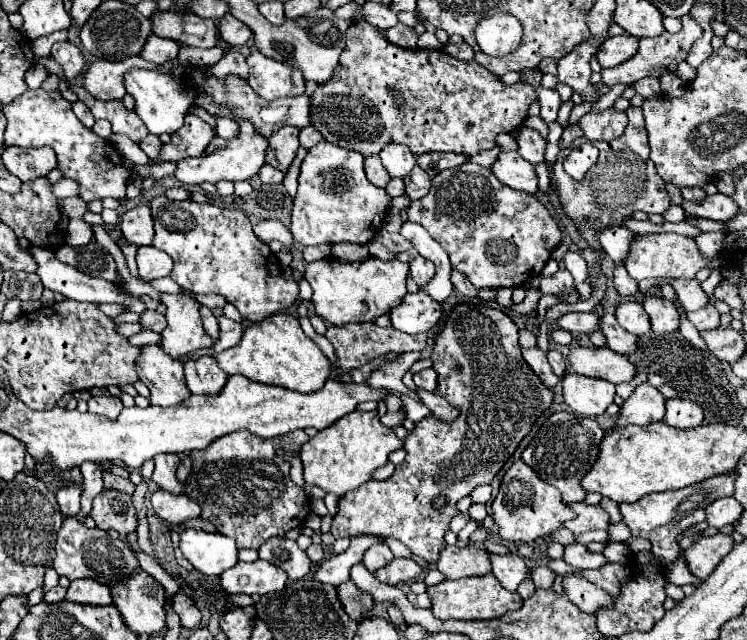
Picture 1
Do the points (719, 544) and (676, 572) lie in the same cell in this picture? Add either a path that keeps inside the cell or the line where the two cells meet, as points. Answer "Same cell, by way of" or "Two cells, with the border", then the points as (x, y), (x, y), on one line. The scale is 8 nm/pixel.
Two cells, with the border (684, 550), (684, 557), (688, 562), (688, 567), (690, 568), (690, 571), (696, 577), (699, 577), (701, 580), (703, 580)

